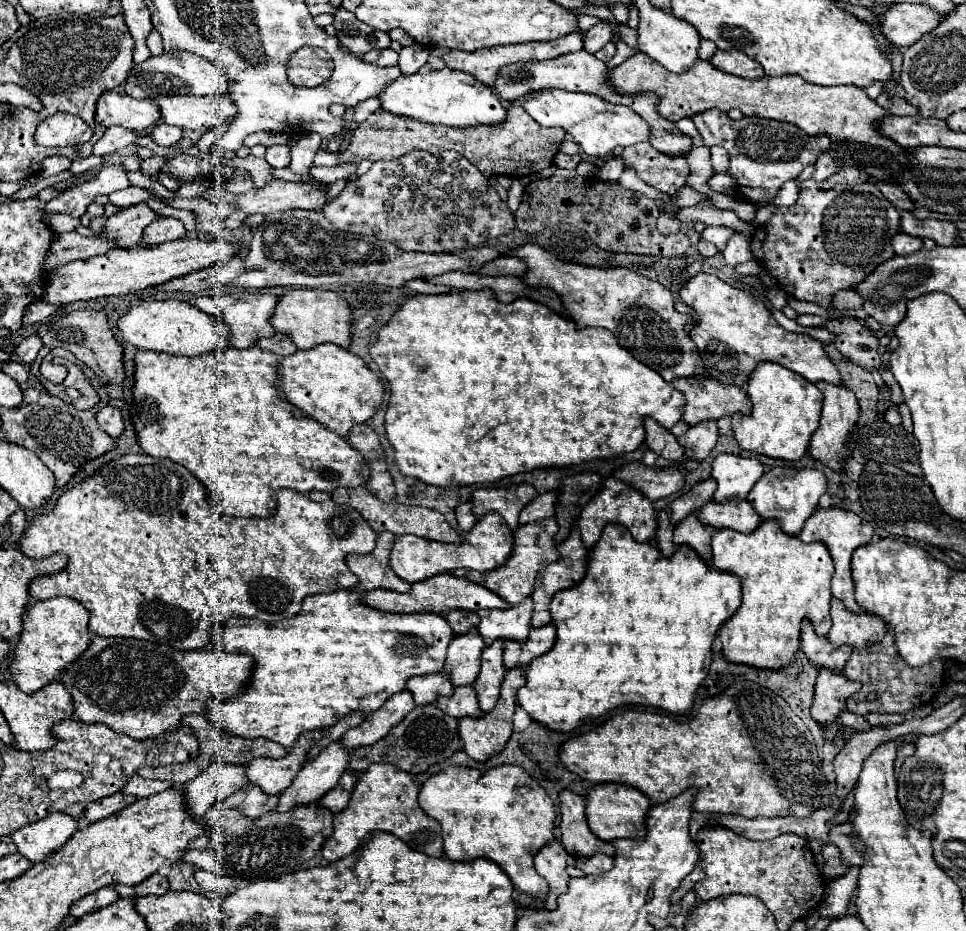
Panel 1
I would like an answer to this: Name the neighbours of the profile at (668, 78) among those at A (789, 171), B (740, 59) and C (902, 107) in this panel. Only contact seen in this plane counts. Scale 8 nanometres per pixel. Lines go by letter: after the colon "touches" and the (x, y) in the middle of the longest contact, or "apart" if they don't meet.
A: touches (794, 125)
B: touches (734, 75)
C: touches (880, 106)

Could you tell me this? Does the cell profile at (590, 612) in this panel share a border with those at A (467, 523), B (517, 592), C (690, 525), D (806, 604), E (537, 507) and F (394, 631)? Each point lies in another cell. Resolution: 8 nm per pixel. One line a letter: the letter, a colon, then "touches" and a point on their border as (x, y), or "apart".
A: apart
B: apart
C: touches (696, 552)
D: touches (741, 593)
E: apart
F: apart

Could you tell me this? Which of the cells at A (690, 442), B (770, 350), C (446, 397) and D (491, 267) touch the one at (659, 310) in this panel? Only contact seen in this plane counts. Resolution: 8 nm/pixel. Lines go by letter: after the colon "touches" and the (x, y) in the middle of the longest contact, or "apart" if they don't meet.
A: apart
B: touches (698, 352)
C: touches (620, 345)
D: touches (518, 259)

